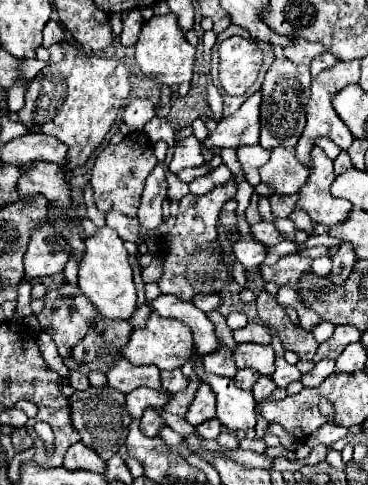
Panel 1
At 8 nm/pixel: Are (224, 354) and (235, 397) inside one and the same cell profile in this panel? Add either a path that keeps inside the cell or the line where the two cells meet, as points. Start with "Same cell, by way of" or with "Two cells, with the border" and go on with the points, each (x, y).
Two cells, with the border (202, 357), (205, 372), (213, 373), (217, 376), (224, 376), (234, 379)

